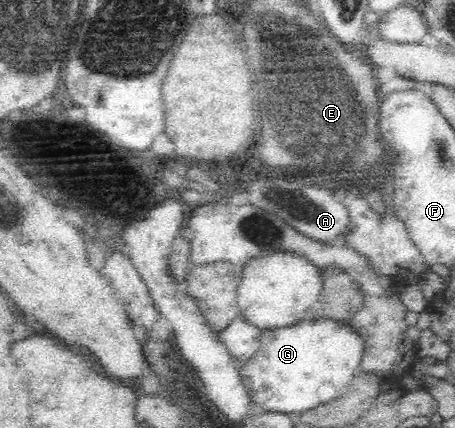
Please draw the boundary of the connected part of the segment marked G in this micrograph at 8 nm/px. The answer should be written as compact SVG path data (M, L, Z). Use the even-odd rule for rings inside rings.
M309 314L301 320L297 320L291 326L283 328L271 328L263 330L259 350L242 362L239 368L240 384L250 399L254 410L263 412L301 412L315 408L319 404L325 404L327 400L342 397L352 380L359 371L362 356L366 347L365 339L361 332L357 332L349 322L335 320L334 317L325 318L317 316L313 318Z

